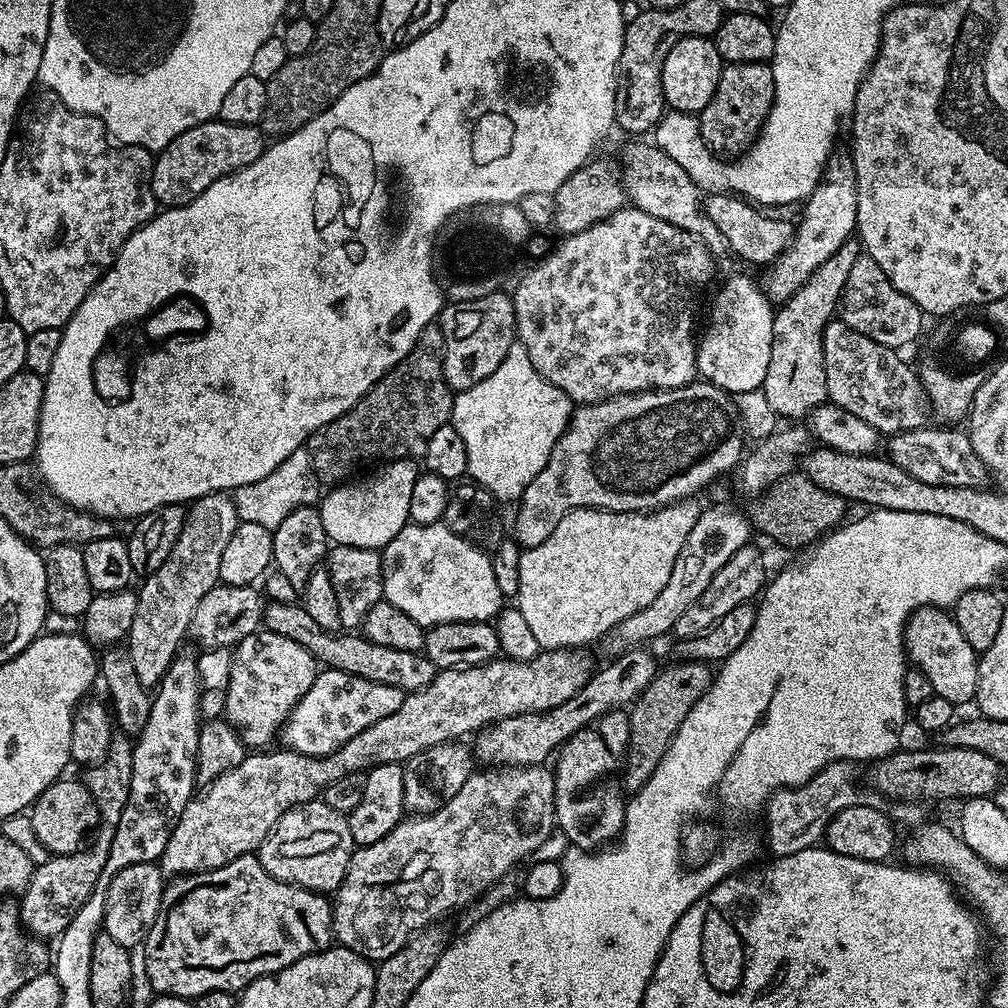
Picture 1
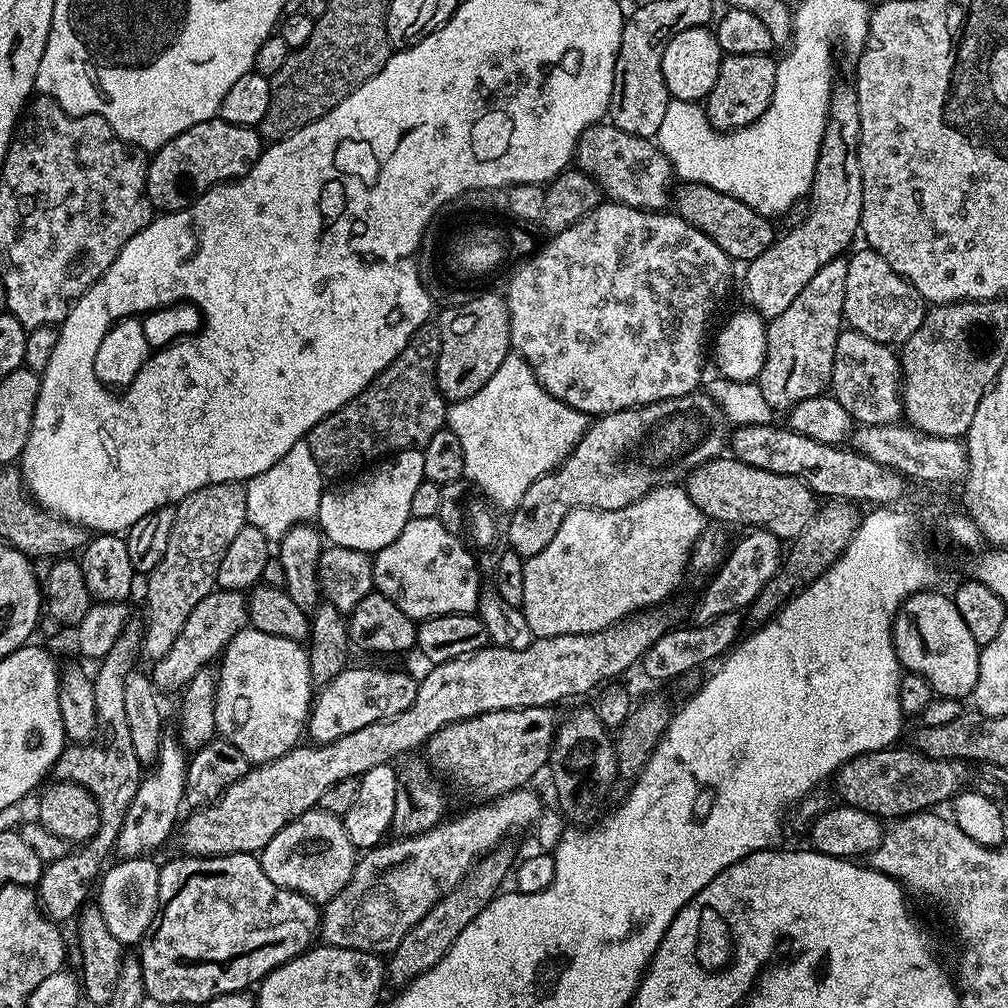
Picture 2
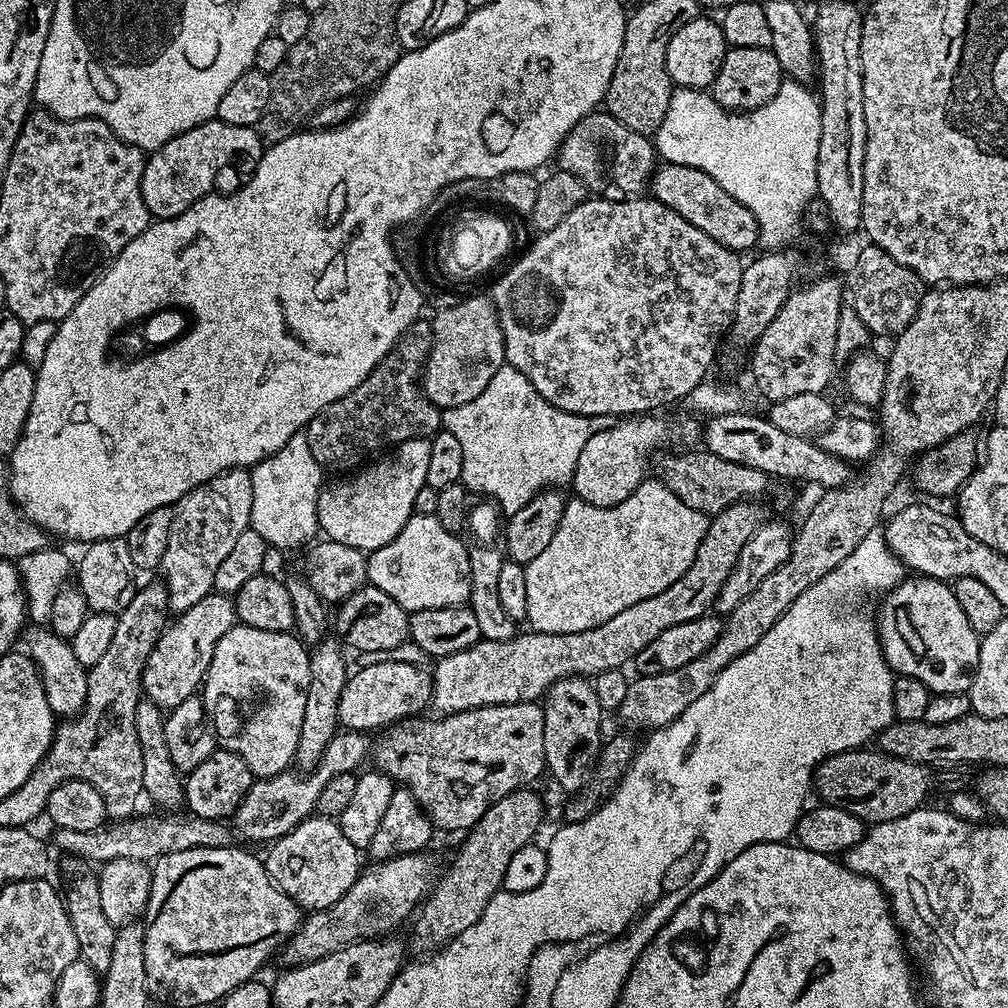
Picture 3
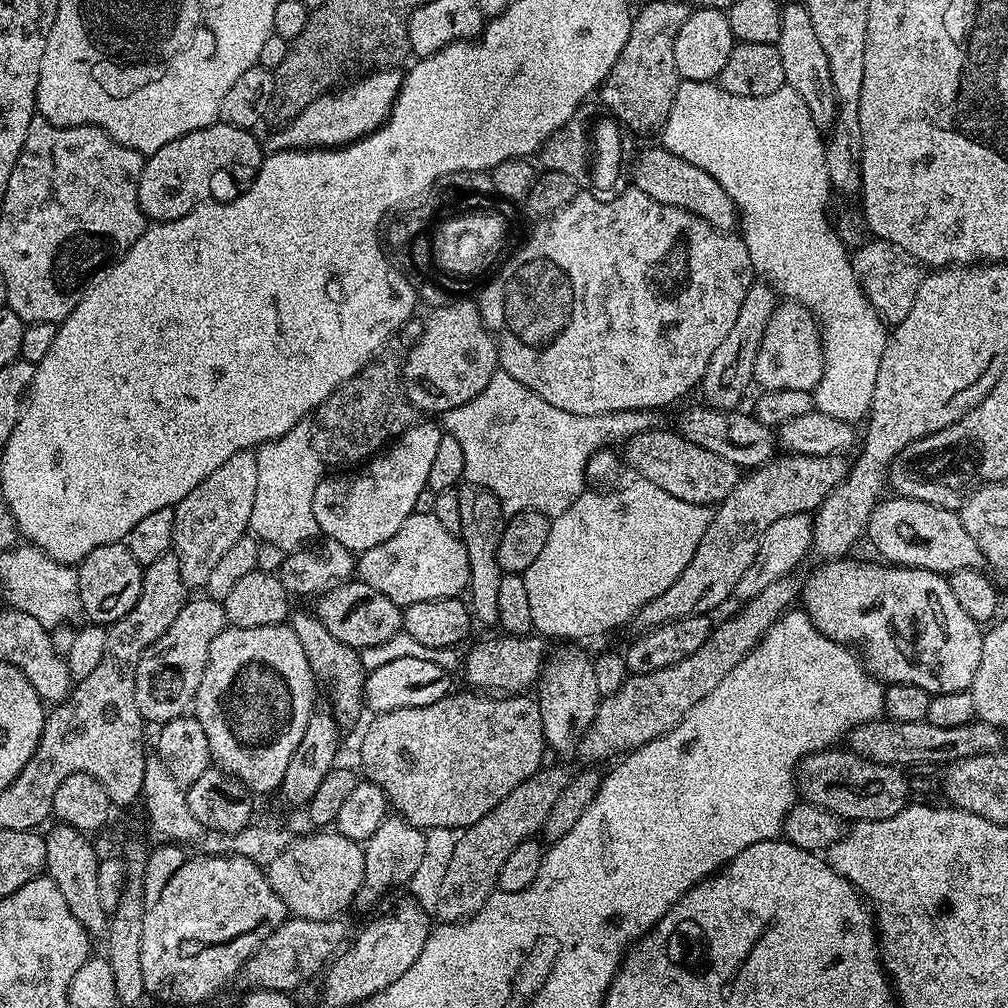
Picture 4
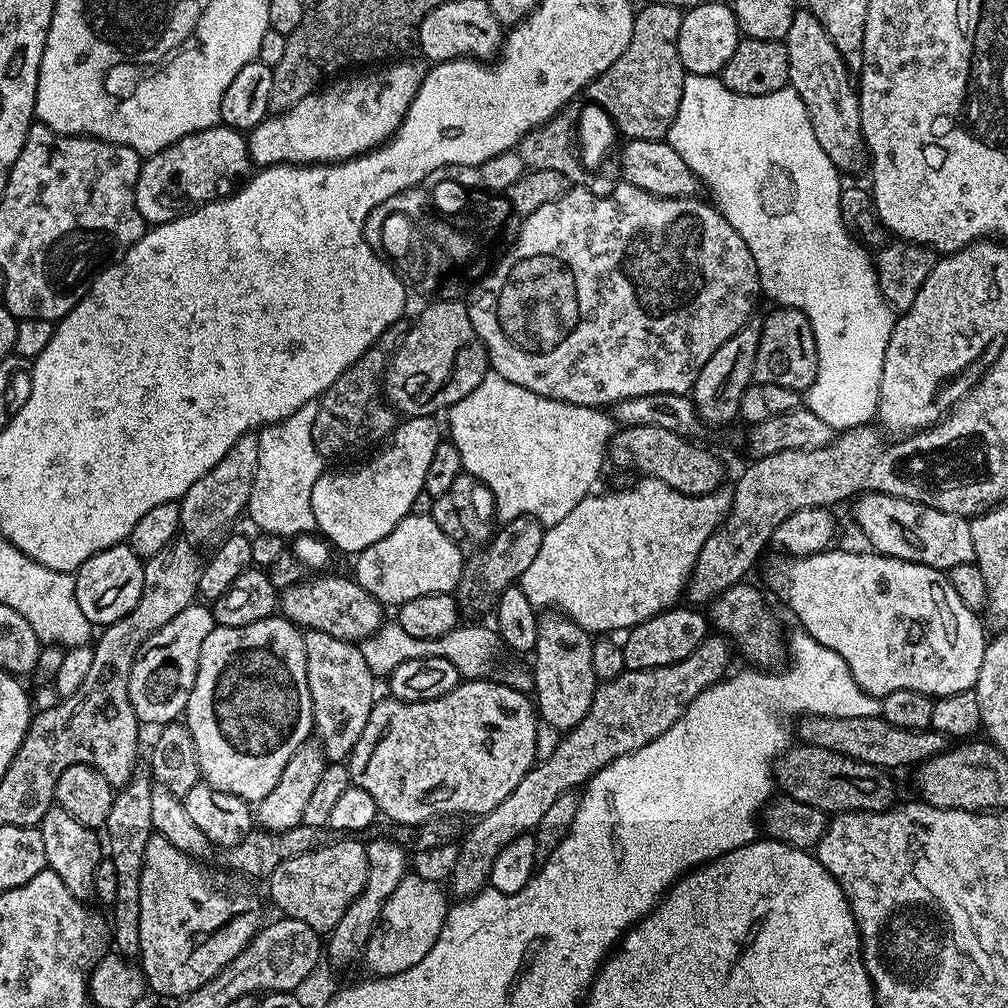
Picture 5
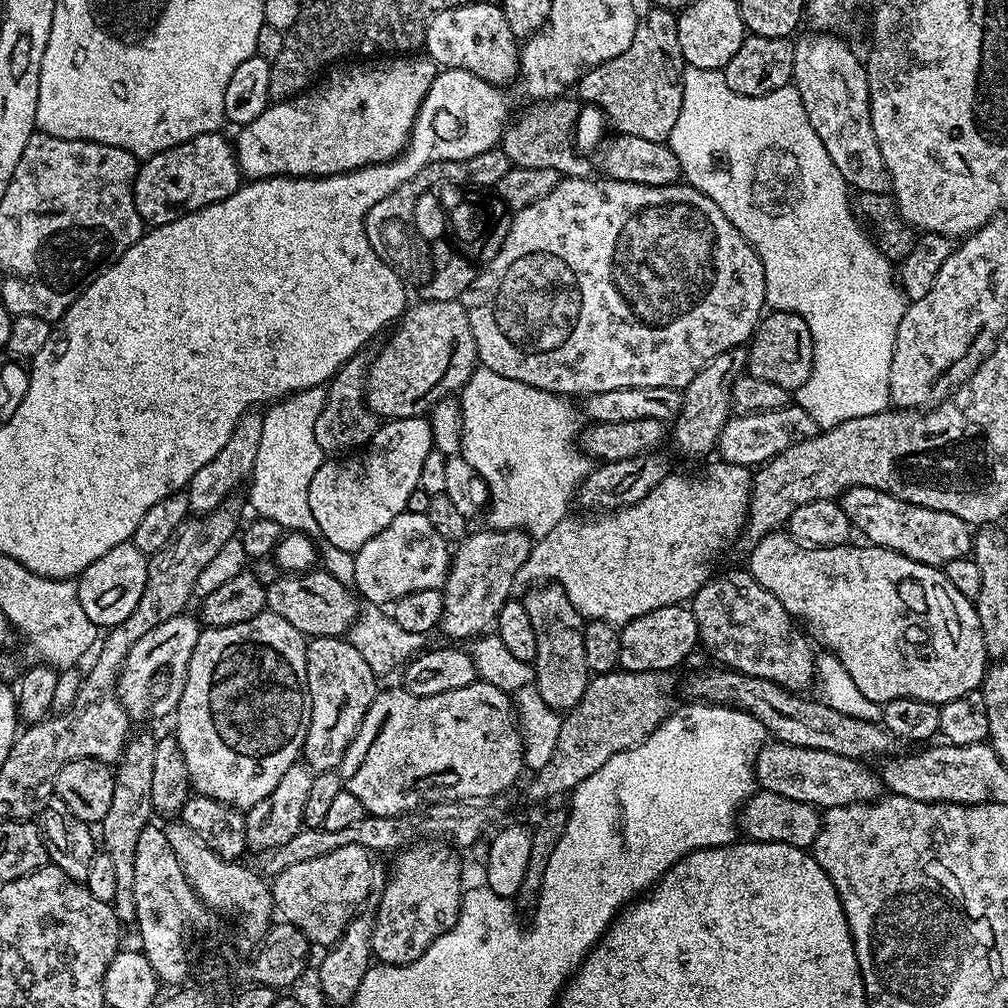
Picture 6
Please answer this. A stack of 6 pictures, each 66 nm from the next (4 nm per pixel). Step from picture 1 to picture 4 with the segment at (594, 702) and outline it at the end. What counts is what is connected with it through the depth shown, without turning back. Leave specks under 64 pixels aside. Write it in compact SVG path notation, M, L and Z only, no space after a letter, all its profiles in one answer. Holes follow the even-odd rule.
M463 691L457 696L443 696L430 706L379 713L360 744L363 775L384 791L389 805L415 828L468 828L478 822L478 818L490 814L490 810L494 810L494 806L498 806L514 786L541 771L545 763L542 714L531 695Z

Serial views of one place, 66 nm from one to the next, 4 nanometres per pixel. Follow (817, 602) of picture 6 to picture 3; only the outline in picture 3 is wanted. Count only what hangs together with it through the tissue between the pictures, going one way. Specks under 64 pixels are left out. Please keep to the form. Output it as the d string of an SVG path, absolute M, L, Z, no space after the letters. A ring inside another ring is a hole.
M919 574L911 578L901 580L879 601L880 608L878 604L880 648L884 651L886 662L893 673L918 678L918 682L922 682L934 694L967 692L972 687L972 678L976 674L981 637L970 626L970 622L966 622L966 614L962 614L962 606L958 606L958 598L954 598L951 587L945 581L931 580L929 576Z

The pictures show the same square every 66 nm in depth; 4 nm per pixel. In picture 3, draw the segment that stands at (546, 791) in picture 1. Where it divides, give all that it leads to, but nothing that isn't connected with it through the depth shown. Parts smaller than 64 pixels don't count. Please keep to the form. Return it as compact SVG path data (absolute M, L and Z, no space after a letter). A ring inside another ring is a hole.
M406 852L402 856L392 856L388 860L381 860L379 862L373 863L371 866L372 869L361 871L360 877L354 882L354 886L350 886L350 890L346 890L344 894L342 894L342 898L338 898L338 902L334 902L328 908L322 908L311 913L312 916L303 921L300 927L296 929L296 932L293 936L289 937L287 943L284 944L282 951L279 953L278 959L280 958L281 962L284 963L284 966L295 966L297 964L309 964L310 962L314 962L318 958L324 958L326 954L334 954L338 950L342 950L346 946L350 946L351 944L357 944L359 940L379 940L381 938L387 937L389 934L395 933L392 932L396 927L399 926L400 923L403 922L404 919L407 918L408 915L411 917L413 913L417 911L418 905L425 899L426 893L430 888L430 880L428 884L428 860L427 855L417 854L414 852Z

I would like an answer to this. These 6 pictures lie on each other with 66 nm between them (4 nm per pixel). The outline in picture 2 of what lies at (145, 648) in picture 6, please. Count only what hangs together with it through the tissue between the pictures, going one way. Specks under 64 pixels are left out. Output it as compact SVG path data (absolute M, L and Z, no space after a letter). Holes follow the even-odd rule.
M213 590L209 596L202 598L198 606L186 618L186 626L178 634L174 646L161 660L155 661L154 670L150 675L152 683L157 689L176 688L183 689L184 685L198 674L198 670L211 665L211 660L215 661L223 653L225 646L249 623L248 601L244 592L226 592L223 590ZM216 656L216 657L215 657Z

